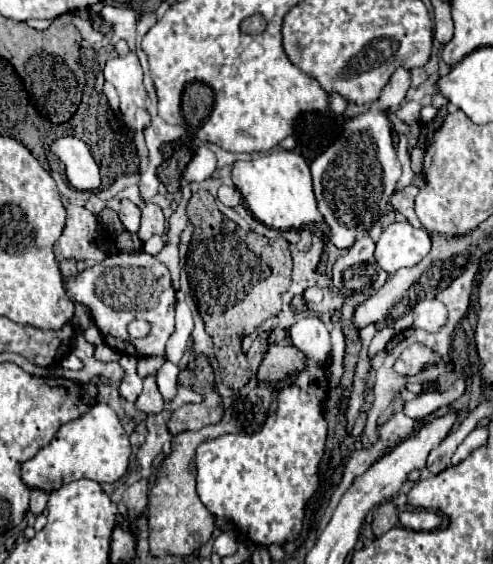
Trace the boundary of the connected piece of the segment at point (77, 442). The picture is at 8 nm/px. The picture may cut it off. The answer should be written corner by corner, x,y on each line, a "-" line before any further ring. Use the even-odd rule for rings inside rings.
95,404
81,418
63,424
45,448
41,448
31,460
23,462
23,482
29,488
45,492
53,492
61,488
61,484
81,478
89,478
99,484
117,482
127,472
129,456
131,444
117,414
107,404

